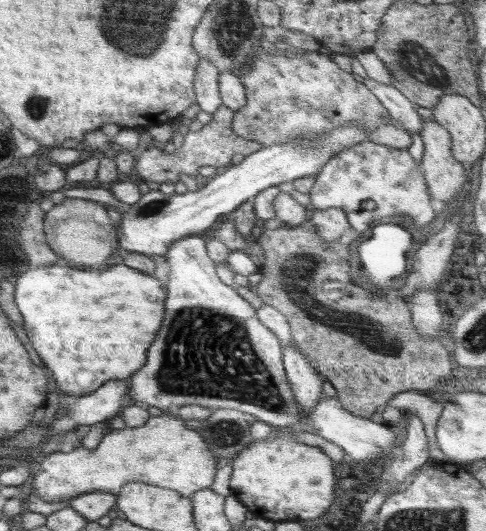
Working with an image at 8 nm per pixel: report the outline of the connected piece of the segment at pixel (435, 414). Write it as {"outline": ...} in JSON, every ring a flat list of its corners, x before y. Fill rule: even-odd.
{"outline":[[410,390,397,393,387,403,390,407,397,407,405,413,414,413,422,420,428,442,429,456,437,462,447,461,447,456,438,447,436,437,436,426,438,418,441,416,443,405,419,390]]}

